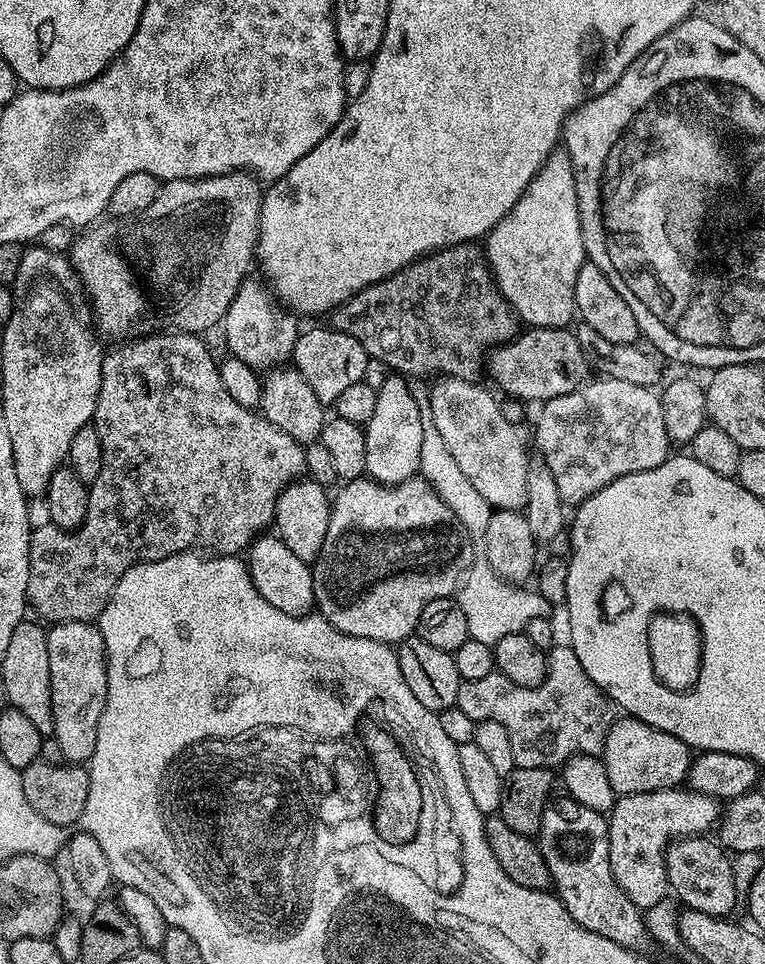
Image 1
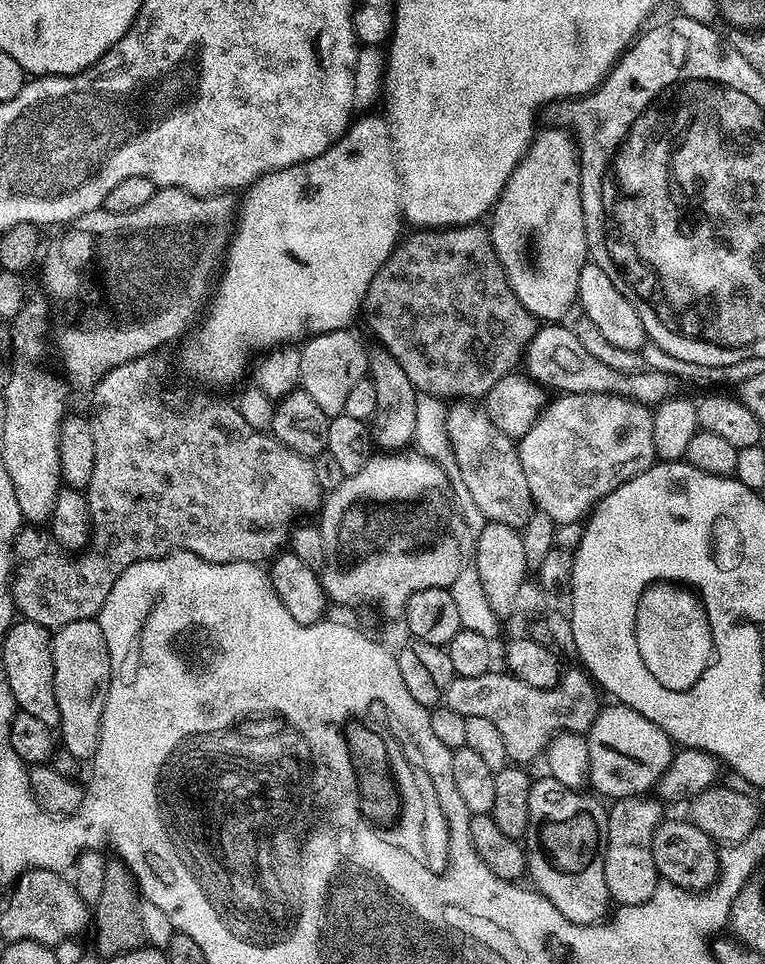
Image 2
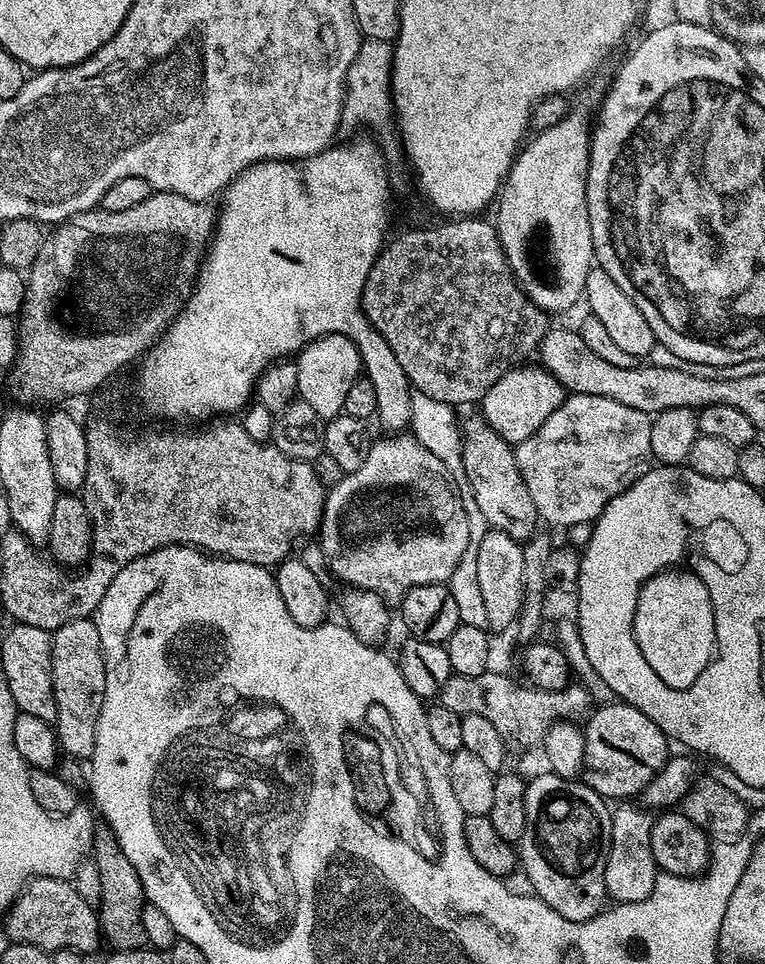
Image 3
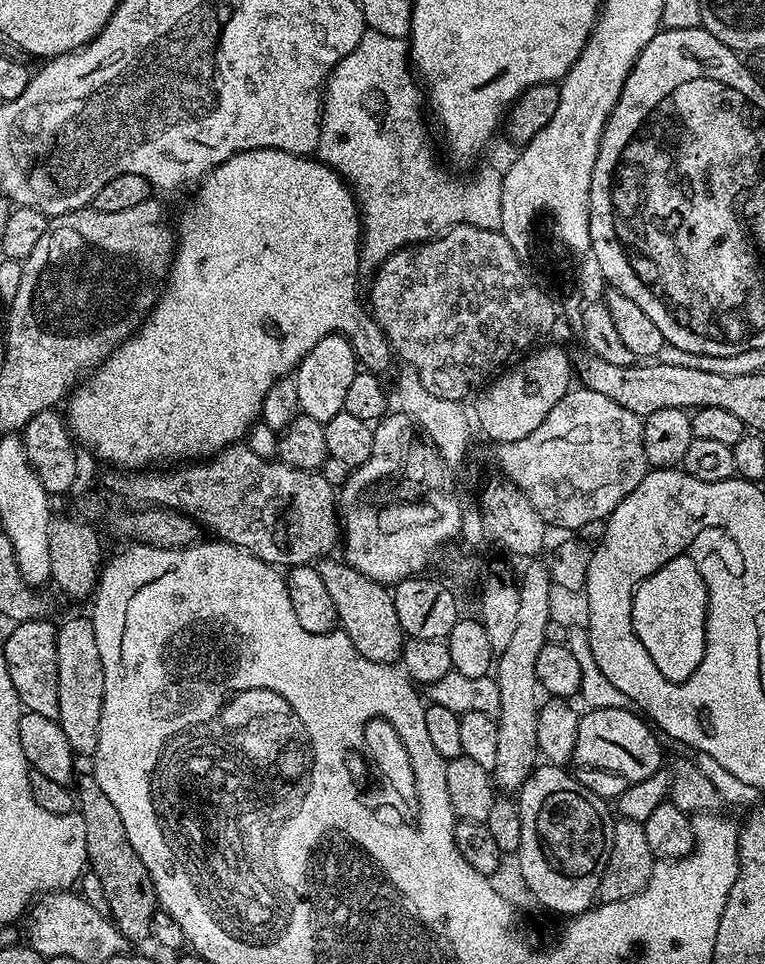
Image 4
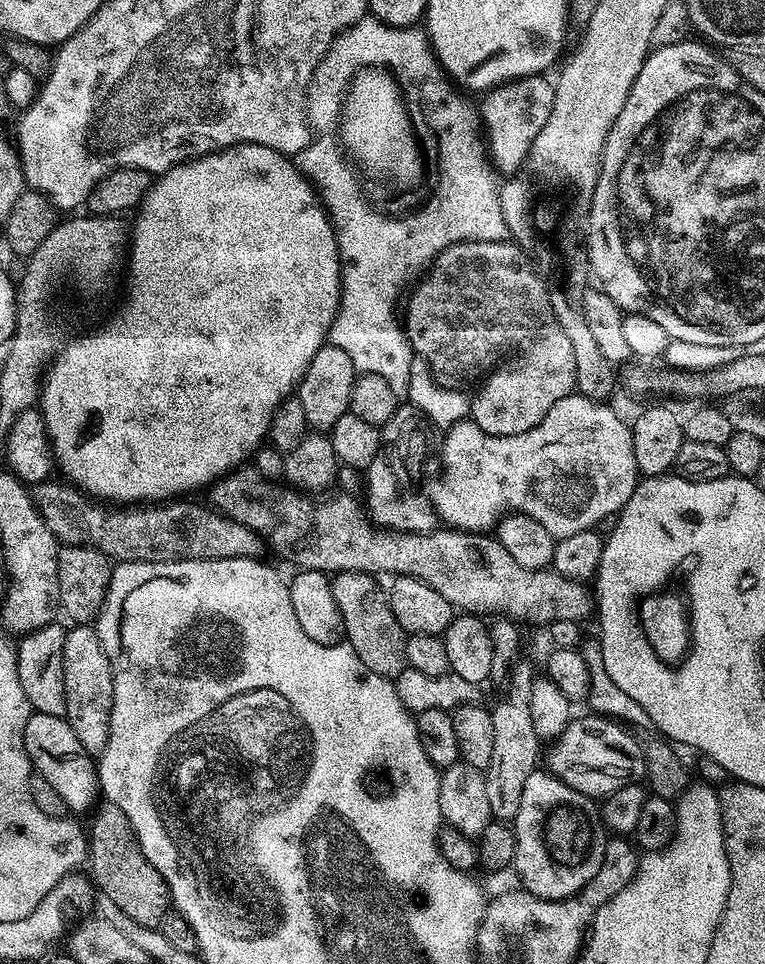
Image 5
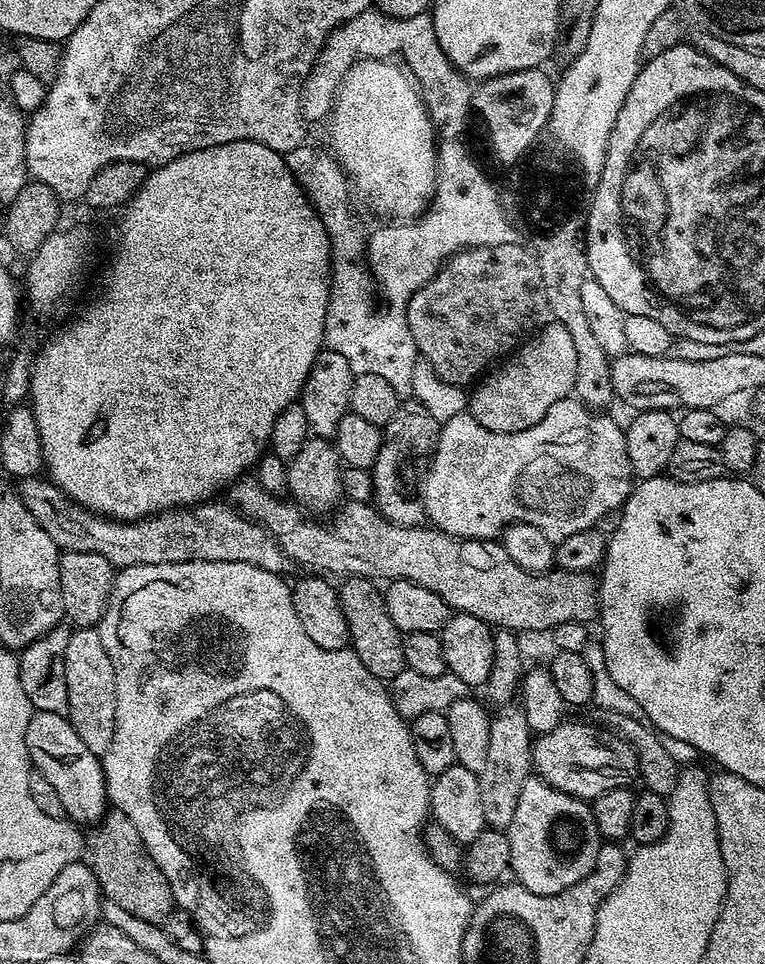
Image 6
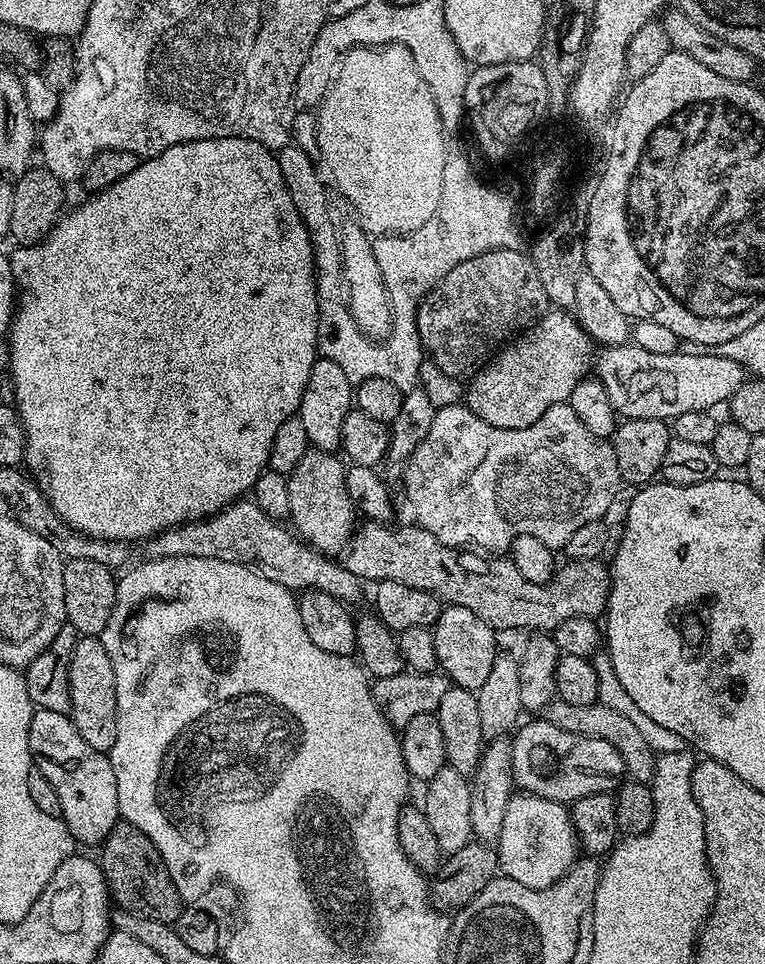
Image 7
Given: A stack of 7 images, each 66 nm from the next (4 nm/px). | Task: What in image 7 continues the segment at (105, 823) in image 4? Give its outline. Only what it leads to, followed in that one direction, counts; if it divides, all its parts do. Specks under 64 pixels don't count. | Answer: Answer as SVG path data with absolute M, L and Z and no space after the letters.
M117 822L114 830L110 830L103 844L99 845L98 852L98 863L108 883L109 897L119 907L175 925L178 914L186 907L184 899L178 894L178 886L174 886L174 878L170 878L170 870L166 870L166 862L162 862L162 854L158 854L154 842L150 842L138 826Z

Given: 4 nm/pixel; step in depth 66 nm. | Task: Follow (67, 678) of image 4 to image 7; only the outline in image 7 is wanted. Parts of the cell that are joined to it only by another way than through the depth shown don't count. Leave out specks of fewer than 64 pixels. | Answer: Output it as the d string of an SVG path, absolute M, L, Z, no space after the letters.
M80 636L74 646L74 654L70 658L70 706L71 718L78 734L86 741L86 746L94 746L94 750L105 754L111 753L114 738L118 738L118 694L114 682L114 666L110 663L110 654L106 654L106 646L99 636Z

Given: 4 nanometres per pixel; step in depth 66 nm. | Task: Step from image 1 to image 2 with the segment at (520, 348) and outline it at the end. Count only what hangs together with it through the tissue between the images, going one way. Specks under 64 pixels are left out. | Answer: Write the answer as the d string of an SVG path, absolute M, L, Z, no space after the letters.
M548 322L537 327L534 338L528 344L528 351L524 354L523 367L528 367L526 376L535 381L541 388L551 390L556 394L570 392L615 392L618 396L629 396L640 404L655 406L673 395L672 380L664 372L635 372L622 374L610 370L594 358L594 354L586 351L586 346L578 342L575 331L571 327L563 328L560 322Z

